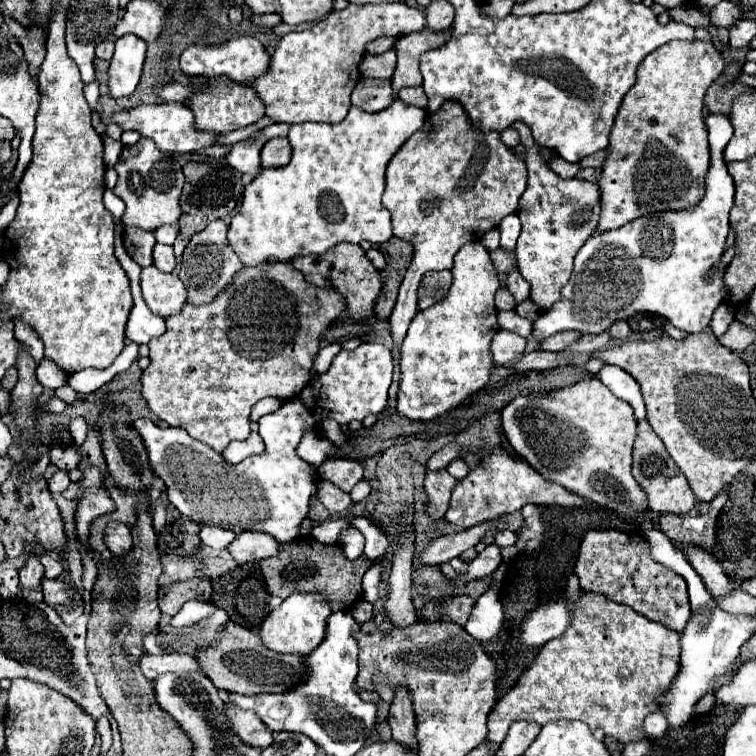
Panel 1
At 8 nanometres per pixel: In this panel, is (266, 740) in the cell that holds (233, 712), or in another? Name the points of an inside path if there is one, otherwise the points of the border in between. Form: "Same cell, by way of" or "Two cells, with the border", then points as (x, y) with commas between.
Same cell, by way of (234, 719), (250, 738)

